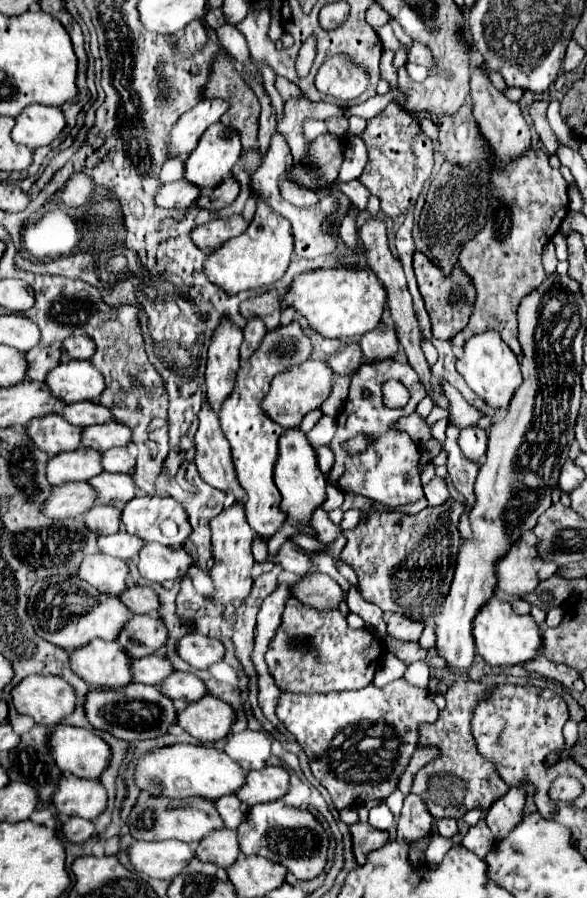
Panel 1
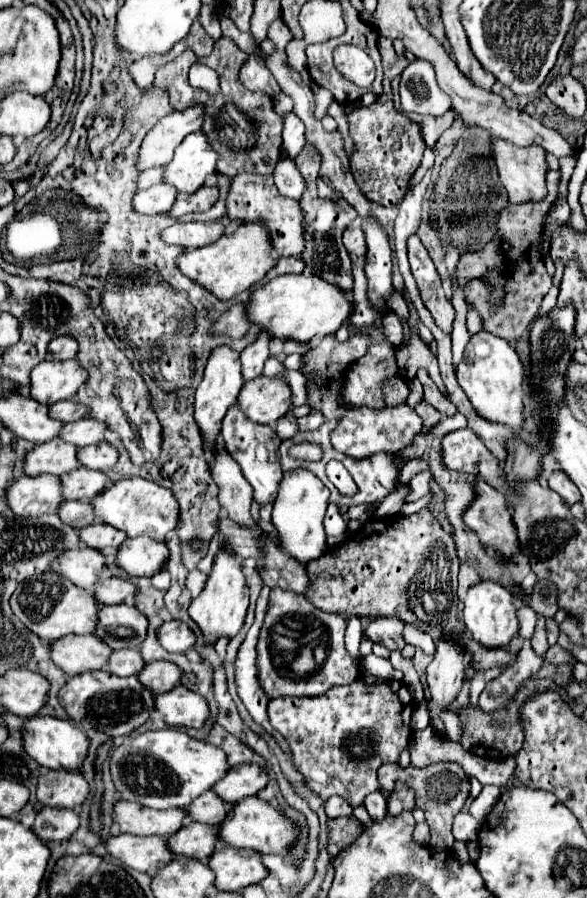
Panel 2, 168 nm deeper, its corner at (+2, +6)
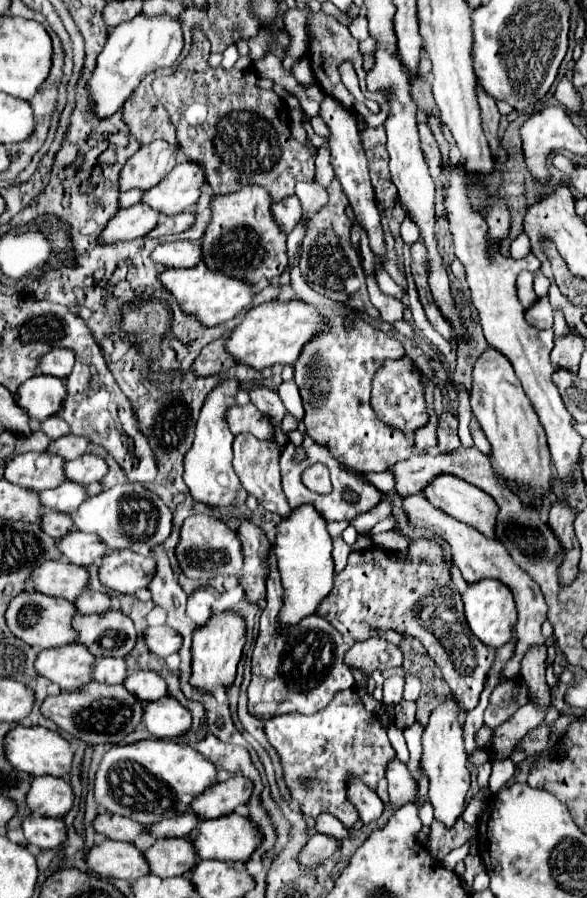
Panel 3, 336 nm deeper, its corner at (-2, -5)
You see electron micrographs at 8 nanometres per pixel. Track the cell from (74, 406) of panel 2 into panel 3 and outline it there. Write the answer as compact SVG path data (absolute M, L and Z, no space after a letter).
M50 416L48 420L44 420L40 424L40 430L48 436L48 438L60 438L64 434L70 432L70 428L66 426L66 422L60 416Z

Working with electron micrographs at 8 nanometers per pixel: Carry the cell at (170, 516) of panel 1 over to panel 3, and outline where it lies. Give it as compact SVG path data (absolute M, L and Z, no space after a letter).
M122 484L102 490L96 496L86 498L74 516L74 526L82 532L92 532L108 548L130 548L138 554L150 554L152 546L162 544L172 530L172 512L152 490L142 484Z

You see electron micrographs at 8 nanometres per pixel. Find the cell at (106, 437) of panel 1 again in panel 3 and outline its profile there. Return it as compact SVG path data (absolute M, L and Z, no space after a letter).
M66 434L66 436L58 438L58 440L54 440L54 442L46 448L46 452L56 454L56 456L60 456L60 458L64 458L64 460L74 460L74 458L80 458L82 454L88 452L88 444L90 444L90 442L88 442L84 436Z

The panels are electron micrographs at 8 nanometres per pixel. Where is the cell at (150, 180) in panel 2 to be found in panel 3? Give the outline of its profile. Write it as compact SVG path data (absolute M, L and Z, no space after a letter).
M128 190L128 192L122 192L120 194L120 200L118 200L118 206L120 208L130 208L134 204L138 204L142 200L142 190Z

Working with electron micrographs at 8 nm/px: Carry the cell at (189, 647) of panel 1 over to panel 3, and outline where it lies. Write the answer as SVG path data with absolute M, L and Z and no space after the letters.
M148 626L144 630L144 640L146 640L146 646L150 648L150 652L154 652L160 658L178 652L180 642L182 642L180 634L176 630L172 630L170 626Z

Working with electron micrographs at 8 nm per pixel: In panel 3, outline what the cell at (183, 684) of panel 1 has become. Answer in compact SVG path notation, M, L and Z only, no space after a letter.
M136 670L136 672L128 674L124 686L126 686L126 690L130 690L130 694L134 694L142 702L152 702L162 696L168 696L164 678L152 670Z

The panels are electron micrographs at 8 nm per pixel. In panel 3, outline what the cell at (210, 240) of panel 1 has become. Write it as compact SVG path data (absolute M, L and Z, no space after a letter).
M190 240L158 244L150 254L154 264L164 268L194 268L200 262L200 256L200 244L194 244Z

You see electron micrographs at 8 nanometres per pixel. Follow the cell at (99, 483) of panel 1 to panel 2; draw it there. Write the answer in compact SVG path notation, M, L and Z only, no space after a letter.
M80 467L72 473L62 475L62 491L66 499L80 499L90 501L98 491L104 491L110 487L110 479L102 471L90 471L88 467Z

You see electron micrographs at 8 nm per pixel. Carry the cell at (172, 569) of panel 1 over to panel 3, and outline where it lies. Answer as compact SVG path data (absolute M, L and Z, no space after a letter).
M112 550L102 558L98 578L102 586L120 592L134 594L146 588L156 574L156 562L152 556L136 554L134 550Z

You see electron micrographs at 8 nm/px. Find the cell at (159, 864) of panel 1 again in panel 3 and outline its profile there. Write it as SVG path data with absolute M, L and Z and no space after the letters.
M104 840L98 846L92 846L84 856L88 870L102 878L122 878L136 882L140 876L146 876L148 864L142 852L130 842Z

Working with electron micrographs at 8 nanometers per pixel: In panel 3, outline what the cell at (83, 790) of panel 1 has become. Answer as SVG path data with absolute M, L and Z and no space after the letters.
M36 776L32 780L32 786L30 786L30 794L26 794L26 802L28 802L28 808L40 816L52 816L52 818L62 818L70 808L72 808L72 802L74 802L74 792L72 792L72 786L62 780L62 778L56 778L56 776Z

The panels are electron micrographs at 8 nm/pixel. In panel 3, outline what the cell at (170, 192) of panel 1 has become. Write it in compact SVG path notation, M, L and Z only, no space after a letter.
M136 204L126 210L118 210L118 214L106 224L100 234L100 244L116 244L124 240L134 240L150 232L164 216L156 214L146 204Z

